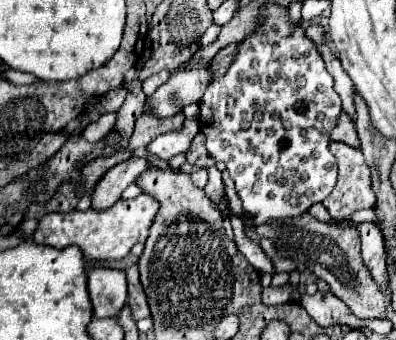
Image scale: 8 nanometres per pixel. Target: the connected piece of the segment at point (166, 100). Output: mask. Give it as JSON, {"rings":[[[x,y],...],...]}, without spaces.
{"rings":[[[198,63],[192,71],[172,73],[170,79],[156,89],[156,99],[152,99],[152,107],[156,107],[156,117],[172,117],[188,103],[198,103],[202,91],[212,81],[206,71],[208,63]]]}

